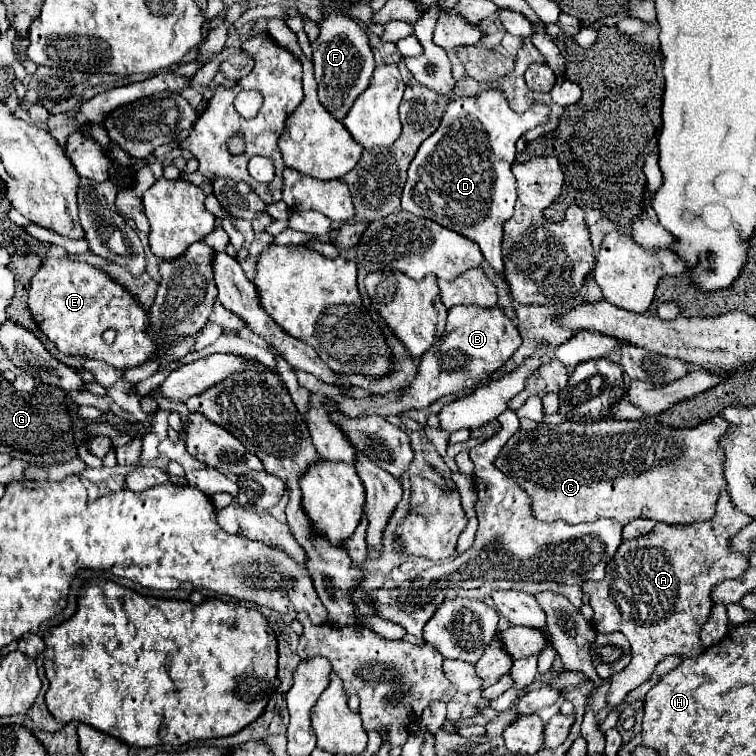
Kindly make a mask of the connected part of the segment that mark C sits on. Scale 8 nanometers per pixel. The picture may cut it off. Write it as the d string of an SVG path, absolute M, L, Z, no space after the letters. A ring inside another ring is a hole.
M714 416L696 428L690 430L674 430L668 426L658 424L654 418L650 420L598 420L598 422L562 422L562 424L538 424L534 430L518 430L500 450L498 458L494 460L494 466L512 478L526 494L530 494L530 508L532 516L540 522L554 522L554 520L564 520L568 524L580 524L580 522L596 522L600 518L610 518L618 520L620 524L628 524L634 518L652 518L656 522L666 522L666 524L692 524L700 520L708 520L714 514L716 500L720 496L720 490L724 490L724 478L722 478L722 464L724 464L724 454L722 448L718 446L720 434L726 432L726 420L722 416Z

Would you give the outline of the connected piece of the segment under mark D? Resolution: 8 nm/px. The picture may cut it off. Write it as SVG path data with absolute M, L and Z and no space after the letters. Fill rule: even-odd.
M490 88L476 96L458 98L452 104L448 104L448 110L438 126L438 130L422 142L418 148L416 158L412 160L408 168L408 180L402 192L402 210L408 210L416 216L430 218L474 242L478 242L484 260L494 268L494 272L504 280L506 286L510 286L504 262L500 254L500 242L502 242L502 226L506 220L512 218L514 202L516 202L516 178L512 174L512 162L516 152L516 140L530 128L543 125L549 117L550 109L535 102L531 107L531 115L520 115L514 112L506 100L506 94L502 90Z

